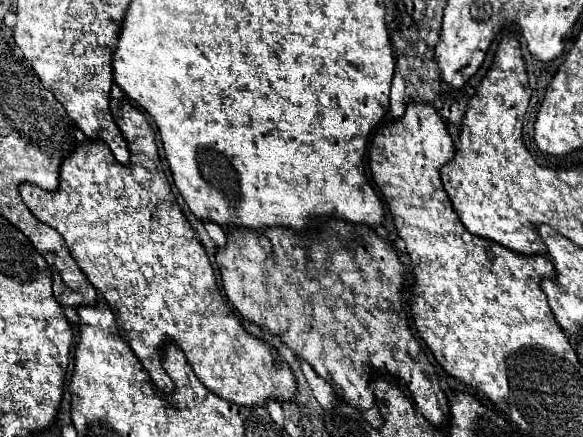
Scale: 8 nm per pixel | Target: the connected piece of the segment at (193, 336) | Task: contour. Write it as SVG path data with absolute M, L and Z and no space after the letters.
M111 101L111 111L127 141L131 163L119 165L109 149L103 147L103 143L87 141L83 147L77 147L69 159L63 161L59 189L55 193L43 191L31 183L23 183L19 187L25 205L39 221L57 229L65 239L69 253L77 261L79 269L113 309L119 335L127 339L129 347L139 357L151 381L161 393L171 395L171 391L175 391L171 377L161 365L163 347L173 341L183 349L201 383L205 383L205 387L217 393L221 399L241 407L265 407L269 399L275 399L279 403L291 401L297 395L297 379L285 359L271 345L249 335L221 297L211 261L181 207L177 205L175 195L171 193L157 153L155 133L147 117L127 101Z

